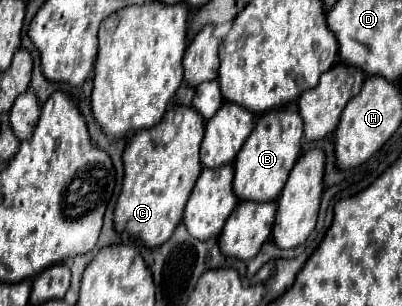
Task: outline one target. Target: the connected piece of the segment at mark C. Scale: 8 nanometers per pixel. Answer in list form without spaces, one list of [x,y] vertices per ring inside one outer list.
[[[171,107],[155,127],[137,131],[123,151],[125,179],[115,207],[117,231],[139,237],[147,247],[159,247],[169,239],[183,219],[185,203],[203,169],[199,161],[203,133],[205,119],[193,107]]]

